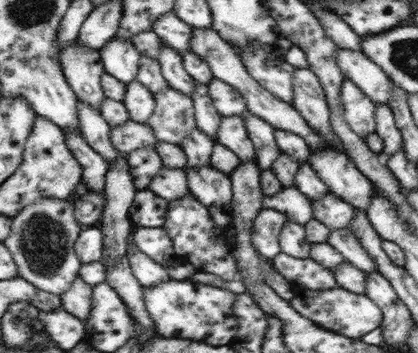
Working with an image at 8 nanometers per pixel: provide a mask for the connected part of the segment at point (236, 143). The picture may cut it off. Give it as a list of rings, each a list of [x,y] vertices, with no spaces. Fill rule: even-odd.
[[[224,116],[218,128],[218,143],[234,152],[242,162],[257,164],[256,149],[248,137],[241,116]]]

